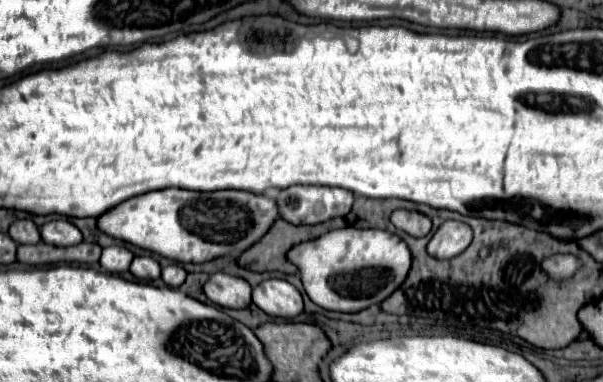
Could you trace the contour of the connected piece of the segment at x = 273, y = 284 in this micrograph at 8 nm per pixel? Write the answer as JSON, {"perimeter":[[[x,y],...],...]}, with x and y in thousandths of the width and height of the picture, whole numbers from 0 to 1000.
{"perimeter":[[[439,733],[420,754],[420,791],[446,827],[489,832],[502,817],[502,780],[496,759],[473,733]]]}

